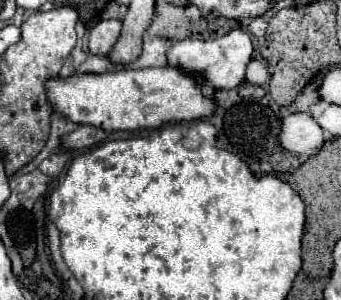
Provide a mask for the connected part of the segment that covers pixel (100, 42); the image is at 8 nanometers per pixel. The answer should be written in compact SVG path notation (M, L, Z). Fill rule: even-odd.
M117 19L99 21L89 31L89 51L93 55L109 55L109 51L119 39L119 33L121 33L121 21Z

